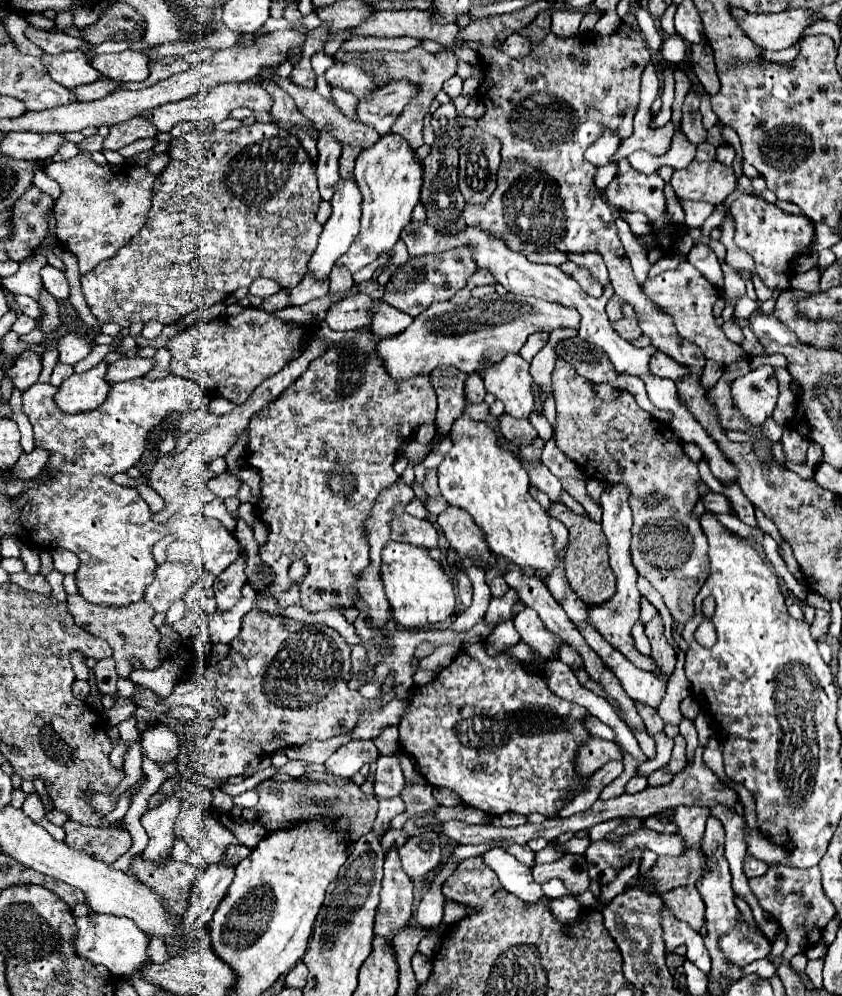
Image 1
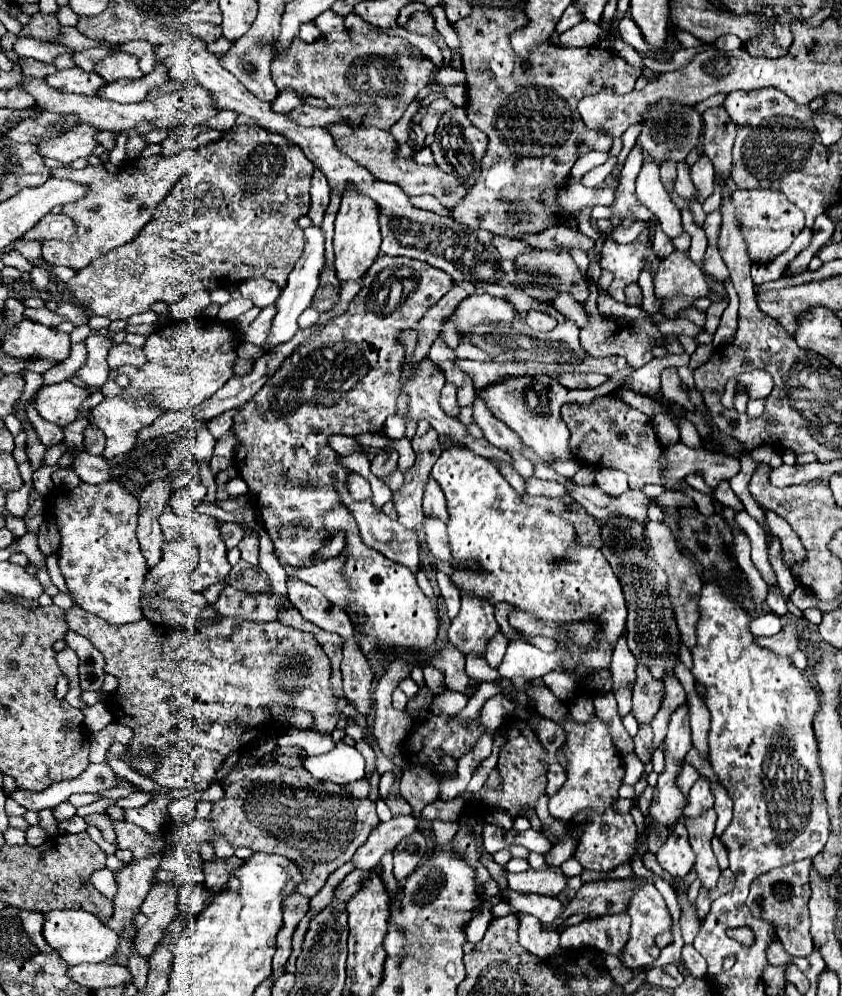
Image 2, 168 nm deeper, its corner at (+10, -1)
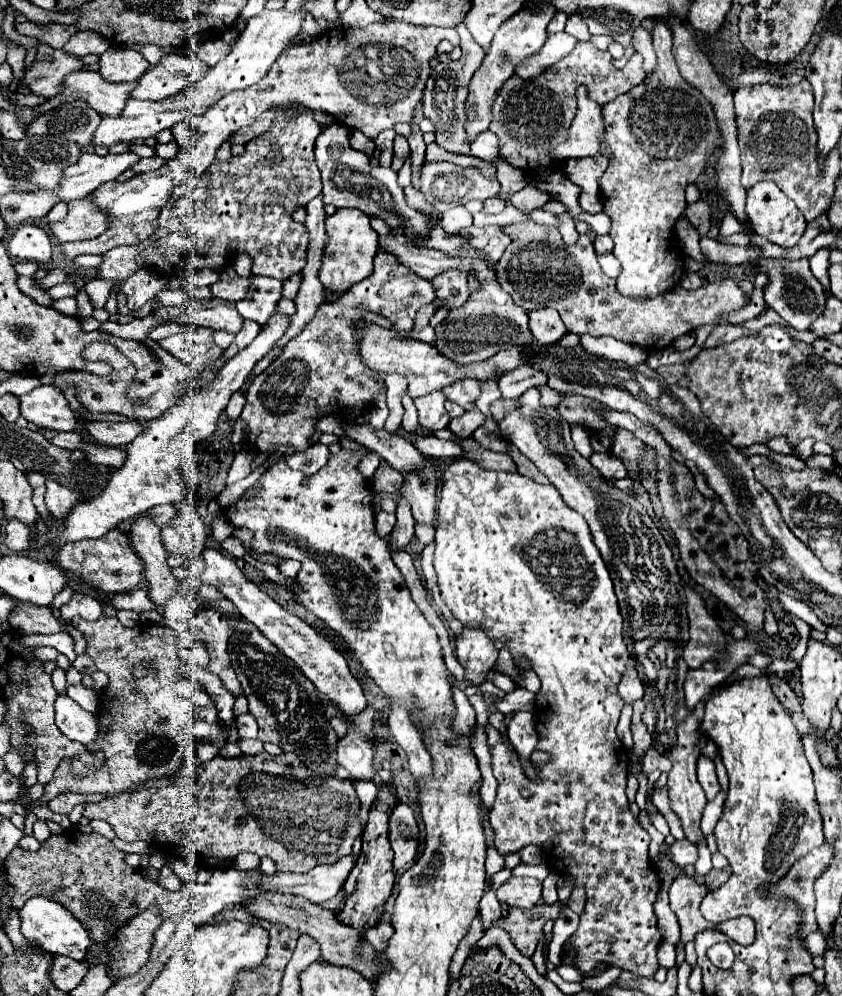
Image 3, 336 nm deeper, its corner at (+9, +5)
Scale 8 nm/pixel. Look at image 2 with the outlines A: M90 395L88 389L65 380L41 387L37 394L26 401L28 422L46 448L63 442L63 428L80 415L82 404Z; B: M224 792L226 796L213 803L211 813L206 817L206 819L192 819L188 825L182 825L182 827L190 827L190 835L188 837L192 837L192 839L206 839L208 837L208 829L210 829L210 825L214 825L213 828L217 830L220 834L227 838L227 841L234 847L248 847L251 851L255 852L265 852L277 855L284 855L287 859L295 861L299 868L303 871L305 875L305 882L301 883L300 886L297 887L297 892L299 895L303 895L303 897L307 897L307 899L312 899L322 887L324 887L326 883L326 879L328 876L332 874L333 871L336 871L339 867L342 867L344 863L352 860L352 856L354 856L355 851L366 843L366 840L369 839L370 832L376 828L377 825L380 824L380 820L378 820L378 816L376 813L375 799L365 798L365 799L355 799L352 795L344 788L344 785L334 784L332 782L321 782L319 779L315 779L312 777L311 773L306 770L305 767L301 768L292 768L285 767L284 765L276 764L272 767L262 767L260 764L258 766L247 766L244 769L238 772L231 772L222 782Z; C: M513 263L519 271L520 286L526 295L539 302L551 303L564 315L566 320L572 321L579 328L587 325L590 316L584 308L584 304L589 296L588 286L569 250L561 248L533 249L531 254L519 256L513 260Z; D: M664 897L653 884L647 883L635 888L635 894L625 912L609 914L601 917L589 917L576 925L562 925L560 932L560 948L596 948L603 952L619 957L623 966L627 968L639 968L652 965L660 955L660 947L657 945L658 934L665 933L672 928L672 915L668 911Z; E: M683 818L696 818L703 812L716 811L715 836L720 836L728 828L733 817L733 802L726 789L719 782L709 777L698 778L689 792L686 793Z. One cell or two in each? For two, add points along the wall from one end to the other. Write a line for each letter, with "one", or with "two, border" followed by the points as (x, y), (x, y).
A: two, border (37, 394), (34, 400), (34, 408), (47, 421), (57, 424), (62, 428)
B: one
C: two, border (551, 303), (552, 298), (557, 293), (565, 291), (583, 304)
D: two, border (626, 911), (630, 918), (629, 937), (622, 948), (621, 954), (618, 956)
E: two, border (701, 778), (708, 783), (713, 797), (713, 808)

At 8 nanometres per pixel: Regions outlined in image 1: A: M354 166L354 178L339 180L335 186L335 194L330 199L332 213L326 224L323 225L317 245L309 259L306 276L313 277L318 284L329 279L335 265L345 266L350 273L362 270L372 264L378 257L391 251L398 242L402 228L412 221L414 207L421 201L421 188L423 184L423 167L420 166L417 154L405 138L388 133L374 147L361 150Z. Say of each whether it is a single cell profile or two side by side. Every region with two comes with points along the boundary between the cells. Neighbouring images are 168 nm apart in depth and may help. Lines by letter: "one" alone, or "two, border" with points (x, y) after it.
A: two, border (354, 178), (360, 195), (361, 215), (359, 229), (347, 249), (335, 261), (336, 264)

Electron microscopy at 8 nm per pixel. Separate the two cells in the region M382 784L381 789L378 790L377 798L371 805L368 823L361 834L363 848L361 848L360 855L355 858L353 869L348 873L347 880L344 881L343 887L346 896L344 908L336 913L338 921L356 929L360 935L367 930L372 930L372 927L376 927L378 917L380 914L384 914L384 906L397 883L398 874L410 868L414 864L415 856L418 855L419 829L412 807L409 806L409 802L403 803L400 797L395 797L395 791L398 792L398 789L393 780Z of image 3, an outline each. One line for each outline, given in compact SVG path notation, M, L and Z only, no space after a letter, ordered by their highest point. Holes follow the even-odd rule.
M393 780L382 783L378 790L377 798L371 805L368 823L362 832L361 853L355 858L354 866L348 873L347 880L344 881L345 905L342 910L336 913L336 918L348 927L356 929L362 935L367 930L372 930L378 924L378 917L384 914L384 906L389 899L392 890L397 883L398 873L393 867L394 852L389 842L389 817L393 808L400 801L400 797L395 797L398 792Z
M403 800L397 802L389 817L389 842L393 848L393 867L402 873L414 864L418 855L419 829L412 807Z

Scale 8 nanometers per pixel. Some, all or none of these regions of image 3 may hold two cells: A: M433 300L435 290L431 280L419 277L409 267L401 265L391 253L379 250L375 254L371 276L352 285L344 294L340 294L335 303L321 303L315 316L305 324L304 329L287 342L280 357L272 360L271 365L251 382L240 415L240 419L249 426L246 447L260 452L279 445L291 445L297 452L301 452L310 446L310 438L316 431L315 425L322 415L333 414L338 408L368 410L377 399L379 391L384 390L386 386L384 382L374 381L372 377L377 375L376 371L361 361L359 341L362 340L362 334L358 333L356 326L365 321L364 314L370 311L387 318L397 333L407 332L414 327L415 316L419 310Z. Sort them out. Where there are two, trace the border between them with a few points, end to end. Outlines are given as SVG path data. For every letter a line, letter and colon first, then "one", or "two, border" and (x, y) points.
A: one

